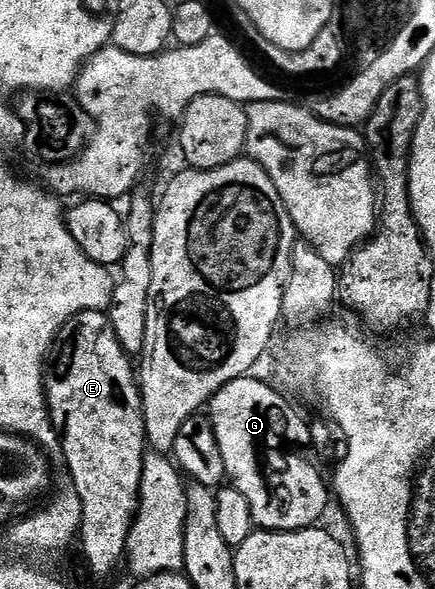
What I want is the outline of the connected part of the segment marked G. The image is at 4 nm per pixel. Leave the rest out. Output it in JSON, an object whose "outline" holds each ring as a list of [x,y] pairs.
{"outline":[[[241,377],[233,379],[223,386],[213,395],[212,399],[207,405],[207,415],[212,422],[212,428],[215,430],[216,441],[219,442],[219,450],[223,455],[223,462],[225,466],[225,474],[228,483],[232,487],[239,490],[239,494],[243,494],[243,498],[247,498],[247,502],[251,504],[251,514],[253,515],[254,525],[258,529],[267,532],[298,532],[304,528],[314,527],[318,523],[317,520],[325,512],[325,507],[328,506],[329,500],[331,504],[331,492],[325,484],[321,481],[321,472],[313,465],[313,451],[312,451],[312,438],[311,430],[308,421],[304,421],[296,412],[296,410],[287,402],[286,398],[268,382],[257,381],[251,377]]]}

